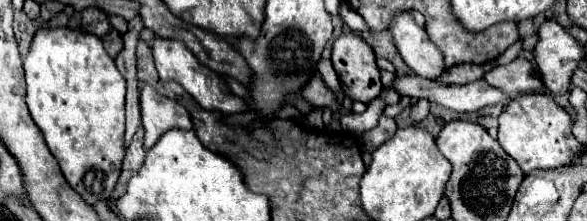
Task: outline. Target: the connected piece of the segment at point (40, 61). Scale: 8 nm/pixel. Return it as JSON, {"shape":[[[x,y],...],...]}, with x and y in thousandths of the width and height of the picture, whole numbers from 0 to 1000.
{"shape":[[[66,131],[39,267],[46,357],[46,475],[56,548],[70,575],[77,647],[97,719],[114,828],[152,919],[182,910],[206,783],[213,710],[213,357],[182,249],[172,176],[131,131]]]}

